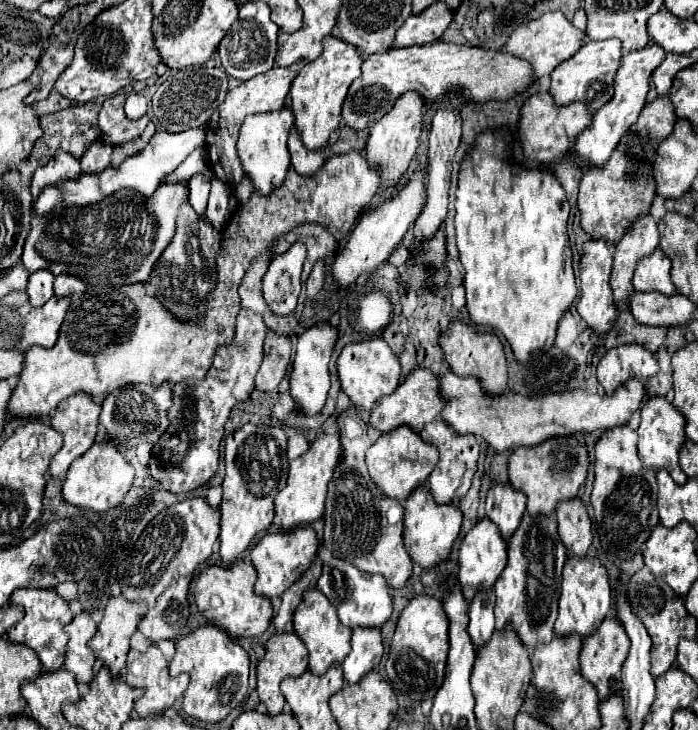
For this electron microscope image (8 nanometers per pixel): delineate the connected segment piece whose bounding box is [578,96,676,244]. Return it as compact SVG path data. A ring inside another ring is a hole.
M658 96L654 102L644 106L638 122L622 136L620 144L610 156L610 162L606 166L594 166L584 172L578 192L578 208L582 214L580 224L584 232L616 244L622 240L636 218L650 214L652 204L646 202L652 202L656 196L656 180L652 176L652 164L646 162L646 150L658 148L660 142L670 136L674 124L676 112L672 100L668 96Z

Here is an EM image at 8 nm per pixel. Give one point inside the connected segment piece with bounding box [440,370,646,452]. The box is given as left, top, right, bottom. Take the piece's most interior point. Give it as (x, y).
(505, 422)

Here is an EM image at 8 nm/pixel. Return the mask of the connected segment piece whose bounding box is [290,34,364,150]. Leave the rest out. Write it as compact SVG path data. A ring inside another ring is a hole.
M332 34L326 36L322 44L324 44L324 52L320 54L320 58L314 62L308 62L298 72L298 76L290 86L290 100L292 100L294 118L296 118L296 128L308 150L318 150L326 146L332 130L340 124L340 108L346 98L346 92L350 84L360 76L360 66L364 62L356 46Z

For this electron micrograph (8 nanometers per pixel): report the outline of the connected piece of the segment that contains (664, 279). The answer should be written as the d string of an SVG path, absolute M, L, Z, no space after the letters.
M656 248L650 256L638 262L632 284L636 292L662 292L672 296L676 288L670 280L670 258L666 258L666 254Z

